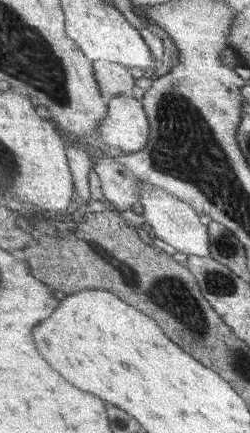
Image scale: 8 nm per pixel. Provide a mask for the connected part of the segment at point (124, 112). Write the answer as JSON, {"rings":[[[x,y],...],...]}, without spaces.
{"rings":[[[130,93],[107,101],[108,117],[98,129],[102,143],[133,155],[148,146],[151,122],[142,100]]]}

